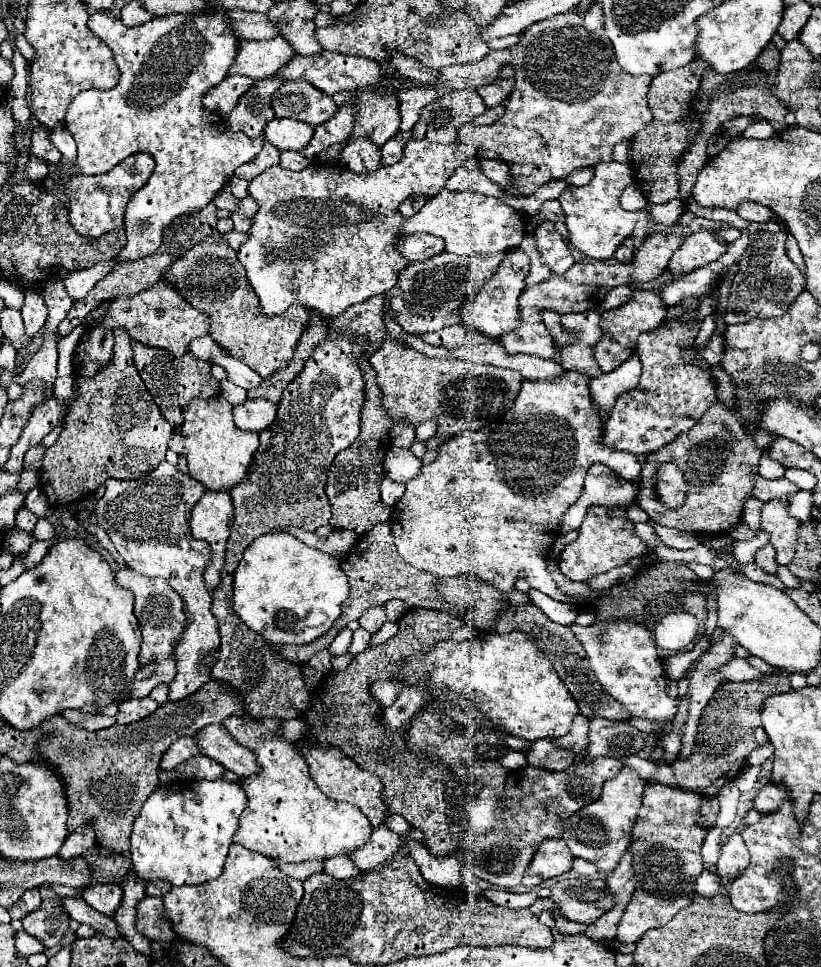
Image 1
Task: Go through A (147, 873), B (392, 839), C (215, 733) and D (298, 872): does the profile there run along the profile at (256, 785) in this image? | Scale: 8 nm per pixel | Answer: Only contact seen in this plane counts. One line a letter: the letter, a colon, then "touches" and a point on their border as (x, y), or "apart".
A: touches (242, 811)
B: touches (363, 844)
C: touches (243, 747)
D: touches (300, 861)

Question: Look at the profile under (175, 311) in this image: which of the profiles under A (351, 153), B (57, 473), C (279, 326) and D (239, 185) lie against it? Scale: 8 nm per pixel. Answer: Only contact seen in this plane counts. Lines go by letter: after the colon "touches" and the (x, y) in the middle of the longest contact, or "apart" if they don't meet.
A: apart
B: touches (125, 329)
C: touches (189, 302)
D: apart

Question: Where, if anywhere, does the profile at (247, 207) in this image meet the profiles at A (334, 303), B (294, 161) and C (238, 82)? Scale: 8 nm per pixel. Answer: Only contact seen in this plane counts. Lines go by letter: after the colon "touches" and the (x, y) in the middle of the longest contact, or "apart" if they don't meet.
A: touches (254, 211)
B: apart
C: apart

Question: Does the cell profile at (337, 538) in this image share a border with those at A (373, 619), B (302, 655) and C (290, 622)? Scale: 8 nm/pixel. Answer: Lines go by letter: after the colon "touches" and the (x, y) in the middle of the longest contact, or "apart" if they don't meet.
A: apart
B: touches (351, 547)
C: touches (311, 546)

